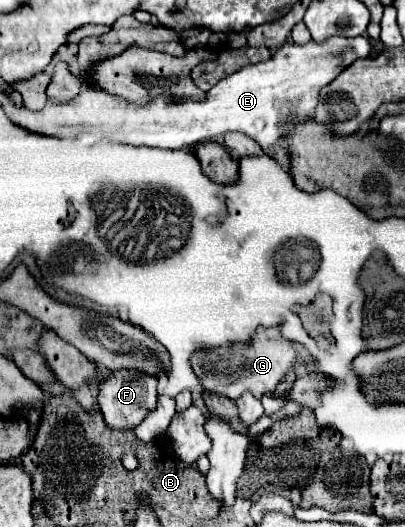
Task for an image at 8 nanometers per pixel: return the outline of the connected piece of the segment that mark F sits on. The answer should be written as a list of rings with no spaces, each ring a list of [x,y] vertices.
[[[117,370],[111,372],[111,376],[103,380],[99,386],[99,408],[103,412],[107,426],[111,428],[133,430],[155,410],[155,406],[157,406],[157,380],[147,374]]]

